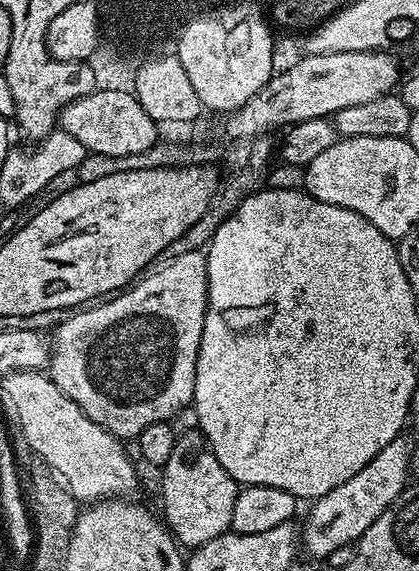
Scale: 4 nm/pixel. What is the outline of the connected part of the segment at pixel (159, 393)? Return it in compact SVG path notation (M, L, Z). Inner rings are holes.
M203 251L176 252L173 257L173 260L166 261L161 268L153 267L152 273L149 271L147 274L141 275L135 283L116 294L121 294L121 296L116 296L113 300L105 299L104 304L95 307L94 310L73 314L71 319L57 325L50 336L50 355L46 372L52 377L54 386L58 386L58 390L62 390L62 394L66 394L66 398L70 398L70 402L78 402L82 414L86 414L86 418L90 418L90 422L98 422L98 426L102 426L102 430L106 430L111 436L124 442L135 441L136 437L142 434L142 430L146 430L146 426L154 426L154 422L171 421L172 417L180 410L192 404L196 367L198 366L198 350L202 342L202 326L206 322L206 310L208 309L208 257Z

